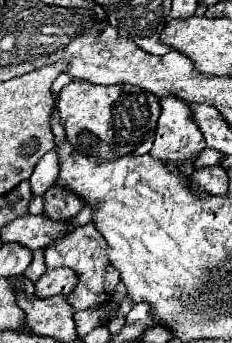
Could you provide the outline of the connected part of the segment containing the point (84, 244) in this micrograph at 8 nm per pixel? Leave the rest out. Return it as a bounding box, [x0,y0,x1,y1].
[44,224,120,312]

